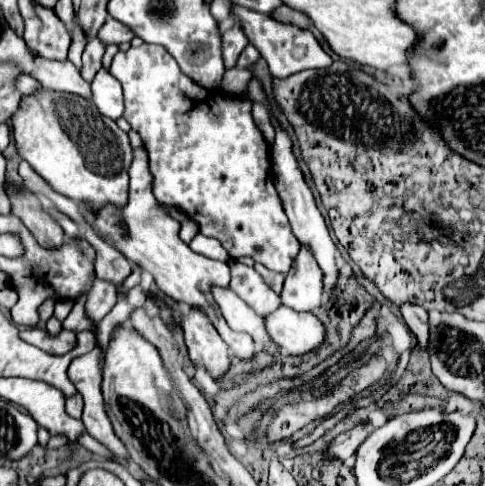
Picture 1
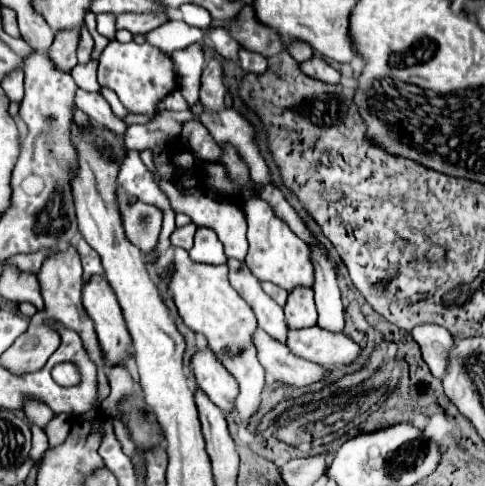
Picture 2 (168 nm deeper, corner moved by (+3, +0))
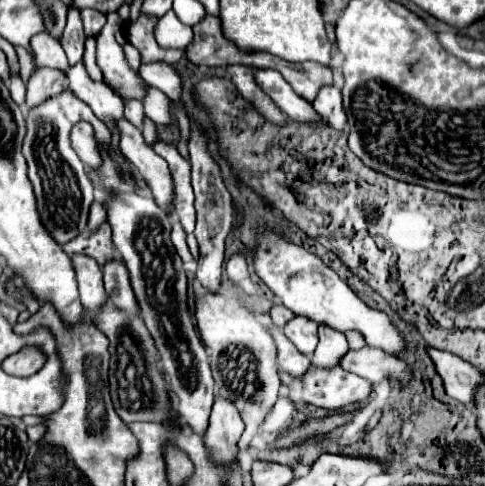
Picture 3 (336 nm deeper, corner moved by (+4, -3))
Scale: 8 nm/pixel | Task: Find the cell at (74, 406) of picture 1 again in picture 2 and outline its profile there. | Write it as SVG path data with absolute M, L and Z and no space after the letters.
M62 413L62 415L56 415L48 425L46 425L46 435L48 435L48 445L50 447L56 447L60 443L64 443L66 435L70 431L70 421L68 421L68 415Z

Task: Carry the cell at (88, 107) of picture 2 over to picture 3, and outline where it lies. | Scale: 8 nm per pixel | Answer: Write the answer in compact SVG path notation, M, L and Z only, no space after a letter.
M115 120L115 128L119 128L119 148L123 156L137 168L139 176L149 184L155 202L167 210L173 198L173 180L167 164L163 164L163 158L159 158L153 148L143 142L141 130L135 128L129 120Z

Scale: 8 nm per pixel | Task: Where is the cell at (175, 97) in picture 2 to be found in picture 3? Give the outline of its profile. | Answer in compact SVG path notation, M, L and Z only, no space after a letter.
M79 62L77 66L71 66L67 72L67 78L69 78L69 90L73 90L75 96L79 96L85 104L89 104L89 108L97 114L97 118L111 128L113 148L119 152L117 130L113 128L113 122L123 116L125 102L115 92L111 92L103 82L93 82L85 72L83 62Z

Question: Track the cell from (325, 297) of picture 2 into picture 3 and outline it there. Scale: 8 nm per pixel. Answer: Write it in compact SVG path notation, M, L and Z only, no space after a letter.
M319 324L319 344L311 356L315 366L337 366L339 356L347 352L347 338L343 332L335 328L327 328L327 324Z

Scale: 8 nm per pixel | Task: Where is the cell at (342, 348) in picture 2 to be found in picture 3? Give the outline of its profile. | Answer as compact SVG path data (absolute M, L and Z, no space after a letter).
M373 346L347 350L347 354L339 360L339 366L373 384L381 382L383 378L395 378L399 382L407 382L411 378L411 370L407 364L403 364L403 360L389 356Z

